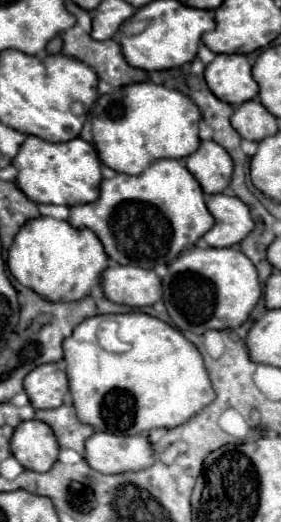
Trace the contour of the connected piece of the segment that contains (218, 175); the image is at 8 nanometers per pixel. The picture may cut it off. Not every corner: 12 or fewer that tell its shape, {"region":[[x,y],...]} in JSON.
{"region":[[201,141],[185,159],[205,195],[225,191],[233,173],[229,153]]}

